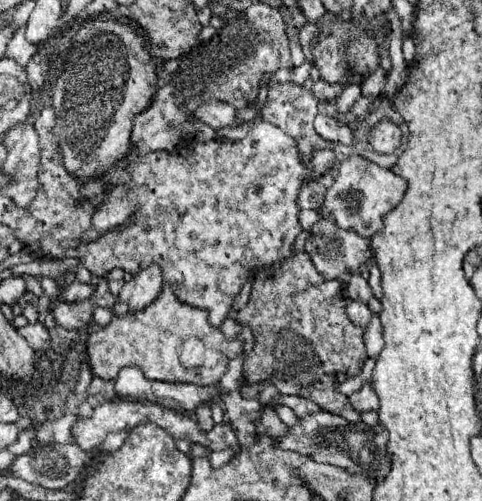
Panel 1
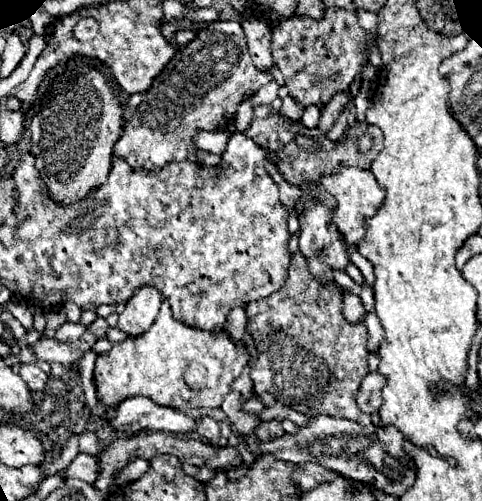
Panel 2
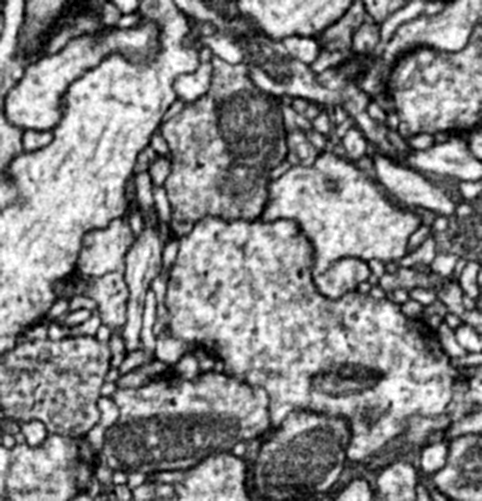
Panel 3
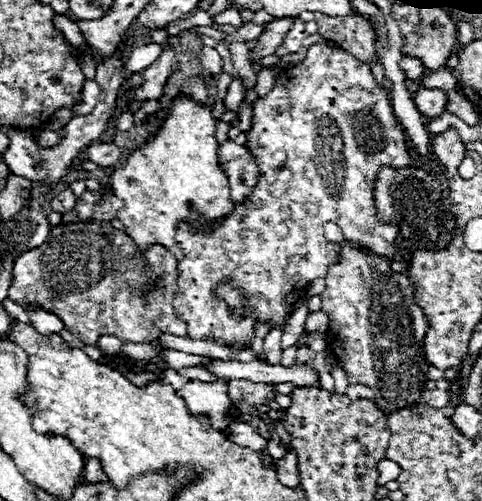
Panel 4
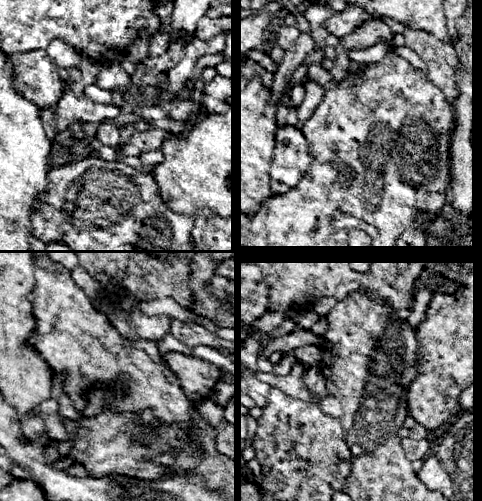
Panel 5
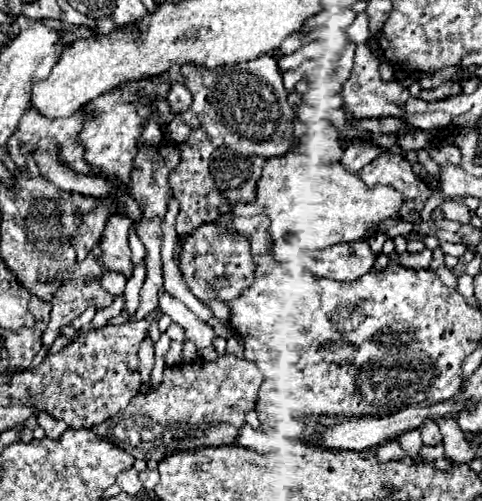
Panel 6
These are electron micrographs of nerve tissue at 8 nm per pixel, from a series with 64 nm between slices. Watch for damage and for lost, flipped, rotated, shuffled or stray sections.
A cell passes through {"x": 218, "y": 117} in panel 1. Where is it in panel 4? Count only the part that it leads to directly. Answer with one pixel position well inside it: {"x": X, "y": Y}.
{"x": 318, "y": 322}

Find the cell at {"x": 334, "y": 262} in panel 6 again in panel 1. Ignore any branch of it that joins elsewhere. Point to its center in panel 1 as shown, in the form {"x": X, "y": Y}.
{"x": 145, "y": 284}

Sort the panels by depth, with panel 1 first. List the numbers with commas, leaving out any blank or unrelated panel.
1, 2, 3, 4, 5, 6

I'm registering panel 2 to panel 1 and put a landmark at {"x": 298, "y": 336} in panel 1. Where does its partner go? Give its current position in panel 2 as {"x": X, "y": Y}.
{"x": 297, "y": 348}

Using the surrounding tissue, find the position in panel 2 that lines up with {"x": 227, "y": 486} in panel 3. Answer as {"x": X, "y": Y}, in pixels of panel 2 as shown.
{"x": 121, "y": 67}

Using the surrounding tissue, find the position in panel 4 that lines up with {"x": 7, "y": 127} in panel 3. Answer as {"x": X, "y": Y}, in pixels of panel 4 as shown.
{"x": 84, "y": 500}

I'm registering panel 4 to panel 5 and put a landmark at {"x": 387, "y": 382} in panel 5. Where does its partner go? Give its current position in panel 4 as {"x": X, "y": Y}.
{"x": 397, "y": 342}

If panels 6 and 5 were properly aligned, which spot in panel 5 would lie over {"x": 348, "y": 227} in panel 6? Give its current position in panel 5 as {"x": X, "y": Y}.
{"x": 259, "y": 146}

